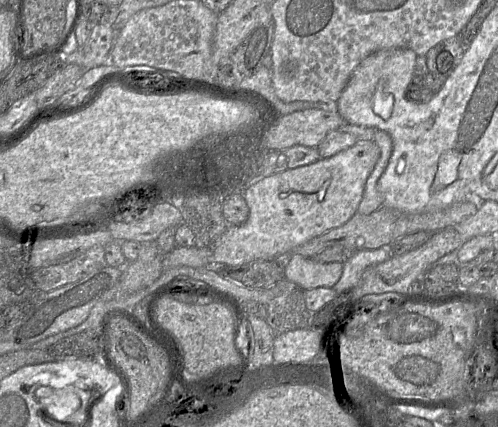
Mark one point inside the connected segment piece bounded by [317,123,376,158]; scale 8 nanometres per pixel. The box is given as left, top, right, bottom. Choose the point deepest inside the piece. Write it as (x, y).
(346, 136)

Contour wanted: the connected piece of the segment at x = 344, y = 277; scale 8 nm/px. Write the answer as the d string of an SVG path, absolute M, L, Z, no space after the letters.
M387 247L354 252L351 257L343 263L341 276L333 287L337 296L350 291L358 283L363 272L368 267L384 262L391 256L392 254Z

